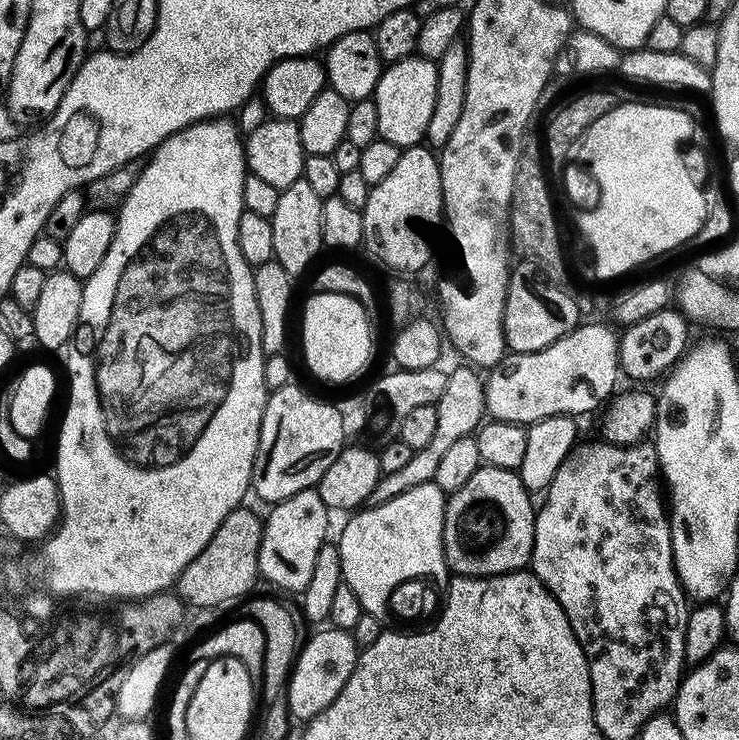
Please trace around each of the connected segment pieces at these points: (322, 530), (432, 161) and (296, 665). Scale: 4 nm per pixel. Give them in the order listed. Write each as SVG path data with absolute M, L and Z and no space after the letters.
M307 488L290 498L280 500L267 509L268 517L263 517L264 533L260 539L260 576L268 579L276 588L285 588L288 592L303 593L306 582L310 582L310 574L314 571L314 558L318 558L318 550L326 542L324 536L328 532L328 516L330 509L325 506L316 488Z
M428 146L406 148L401 151L398 163L382 182L371 185L368 189L364 214L363 251L368 251L380 264L393 268L396 274L414 274L420 272L428 264L432 256L432 231L436 223L441 223L444 210L444 195L440 181L440 161L437 153Z
M324 626L313 631L308 638L295 657L286 685L286 703L291 719L296 722L312 720L319 712L326 710L334 698L338 698L342 686L346 686L354 670L358 655L351 631L343 628Z

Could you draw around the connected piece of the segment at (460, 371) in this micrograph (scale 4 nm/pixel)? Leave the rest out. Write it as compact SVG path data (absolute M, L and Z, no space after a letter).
M463 367L451 369L448 372L446 394L442 394L442 398L435 404L438 410L438 427L434 429L430 443L427 446L422 446L422 450L413 452L410 462L406 462L406 466L402 466L402 470L398 470L398 474L390 474L386 477L386 484L392 487L393 493L405 492L419 484L431 484L434 470L438 470L438 462L446 455L446 450L450 445L458 442L458 438L473 435L485 419L484 380L482 376L479 376L481 373L475 367Z

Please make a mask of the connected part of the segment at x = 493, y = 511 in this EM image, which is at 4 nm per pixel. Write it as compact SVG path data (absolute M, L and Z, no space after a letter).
M484 464L478 470L474 470L474 474L466 482L466 486L462 486L462 490L451 493L447 497L444 506L444 557L448 563L449 569L457 576L497 576L498 574L506 574L507 572L519 572L527 569L532 563L532 551L534 550L534 526L536 525L537 509L532 508L533 497L530 495L526 485L520 480L519 471L511 468L499 468L498 466L490 466Z

